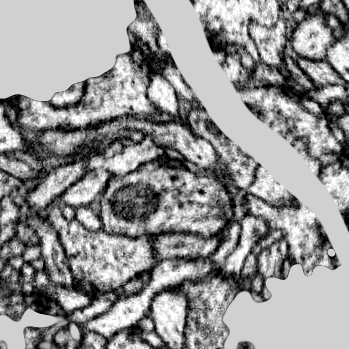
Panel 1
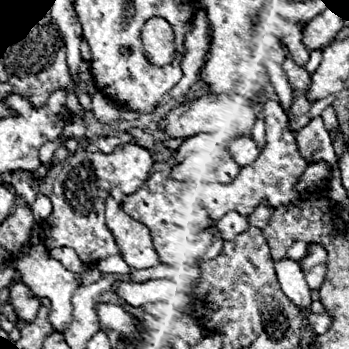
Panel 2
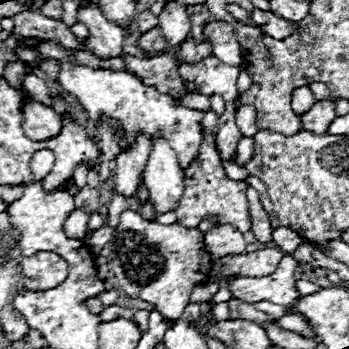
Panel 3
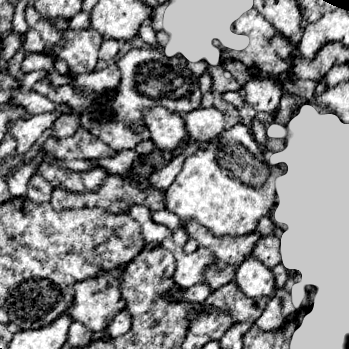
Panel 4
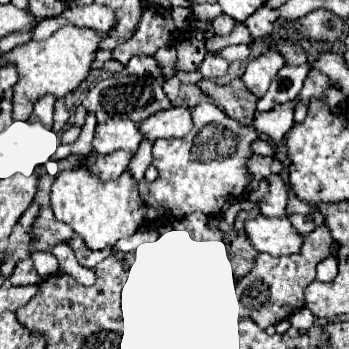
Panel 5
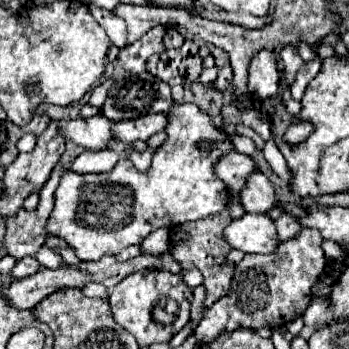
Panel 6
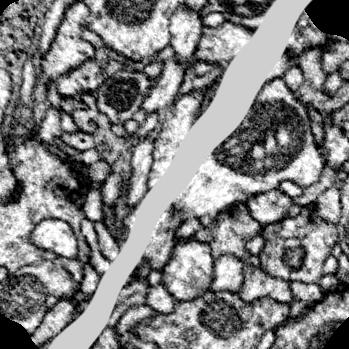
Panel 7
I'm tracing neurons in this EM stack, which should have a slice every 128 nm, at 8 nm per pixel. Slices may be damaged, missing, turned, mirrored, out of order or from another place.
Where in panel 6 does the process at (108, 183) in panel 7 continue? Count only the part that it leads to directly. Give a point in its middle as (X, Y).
(243, 145)

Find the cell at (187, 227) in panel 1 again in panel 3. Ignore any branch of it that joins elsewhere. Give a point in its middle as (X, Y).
(210, 190)

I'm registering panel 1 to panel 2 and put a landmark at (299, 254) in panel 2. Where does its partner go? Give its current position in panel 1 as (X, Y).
(155, 333)

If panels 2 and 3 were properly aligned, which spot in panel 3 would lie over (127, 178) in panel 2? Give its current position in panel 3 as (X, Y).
(157, 216)

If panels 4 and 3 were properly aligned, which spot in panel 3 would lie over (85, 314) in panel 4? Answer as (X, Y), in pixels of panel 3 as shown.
(326, 119)

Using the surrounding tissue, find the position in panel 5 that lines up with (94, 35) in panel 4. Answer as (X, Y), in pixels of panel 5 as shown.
(41, 92)

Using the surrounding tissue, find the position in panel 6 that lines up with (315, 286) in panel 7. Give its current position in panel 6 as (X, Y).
(172, 344)

